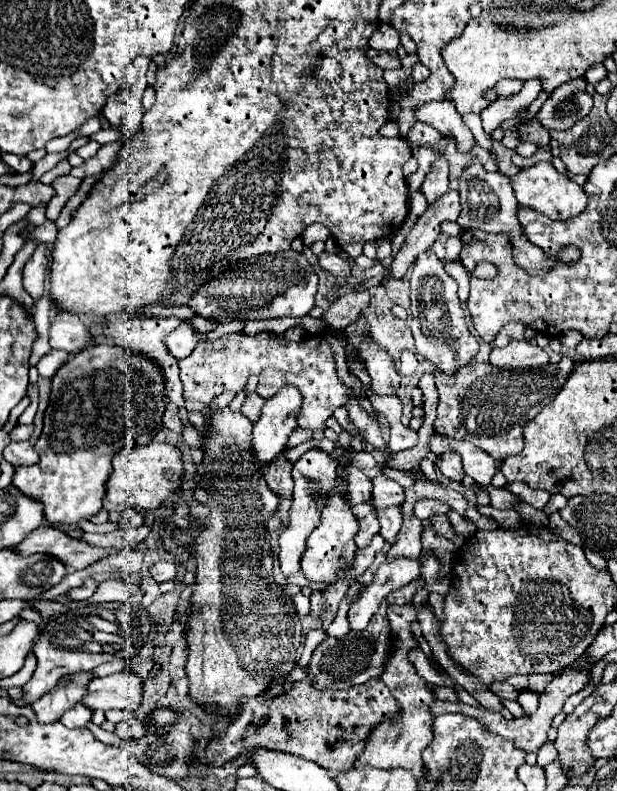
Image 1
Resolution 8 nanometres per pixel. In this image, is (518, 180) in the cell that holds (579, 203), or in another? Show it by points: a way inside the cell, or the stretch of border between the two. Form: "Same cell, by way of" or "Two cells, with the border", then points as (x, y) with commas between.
Same cell, by way of (549, 192)

